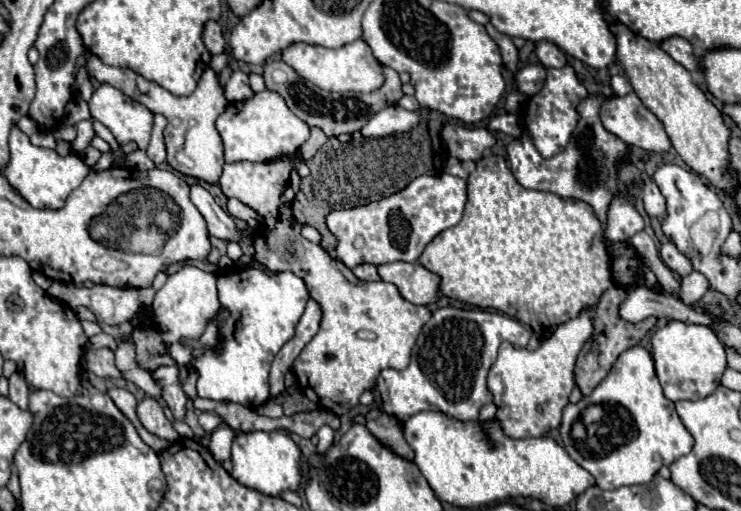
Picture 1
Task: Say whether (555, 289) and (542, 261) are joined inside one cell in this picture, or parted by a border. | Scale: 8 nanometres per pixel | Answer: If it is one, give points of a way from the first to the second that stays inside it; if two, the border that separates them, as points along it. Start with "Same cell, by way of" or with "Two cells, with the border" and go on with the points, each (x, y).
Same cell, by way of (558, 286)

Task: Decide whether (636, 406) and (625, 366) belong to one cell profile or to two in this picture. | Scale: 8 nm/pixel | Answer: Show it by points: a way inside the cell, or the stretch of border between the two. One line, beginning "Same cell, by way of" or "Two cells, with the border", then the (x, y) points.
Same cell, by way of (634, 407)

